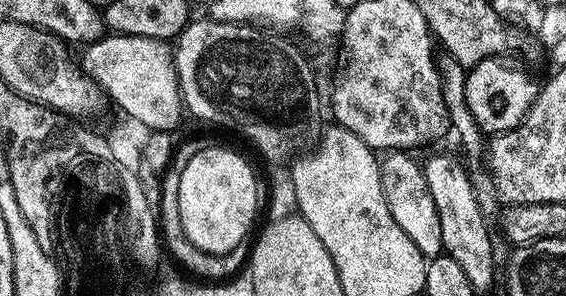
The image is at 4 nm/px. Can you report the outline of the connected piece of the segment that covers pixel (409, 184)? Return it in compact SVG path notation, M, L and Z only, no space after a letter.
M394 150L387 153L381 159L380 177L382 178L383 194L387 205L391 207L391 214L398 226L410 236L411 240L426 258L439 255L443 248L442 230L439 225L437 207L434 206L432 197L429 194L429 187L426 186L423 167L409 153L402 150Z

